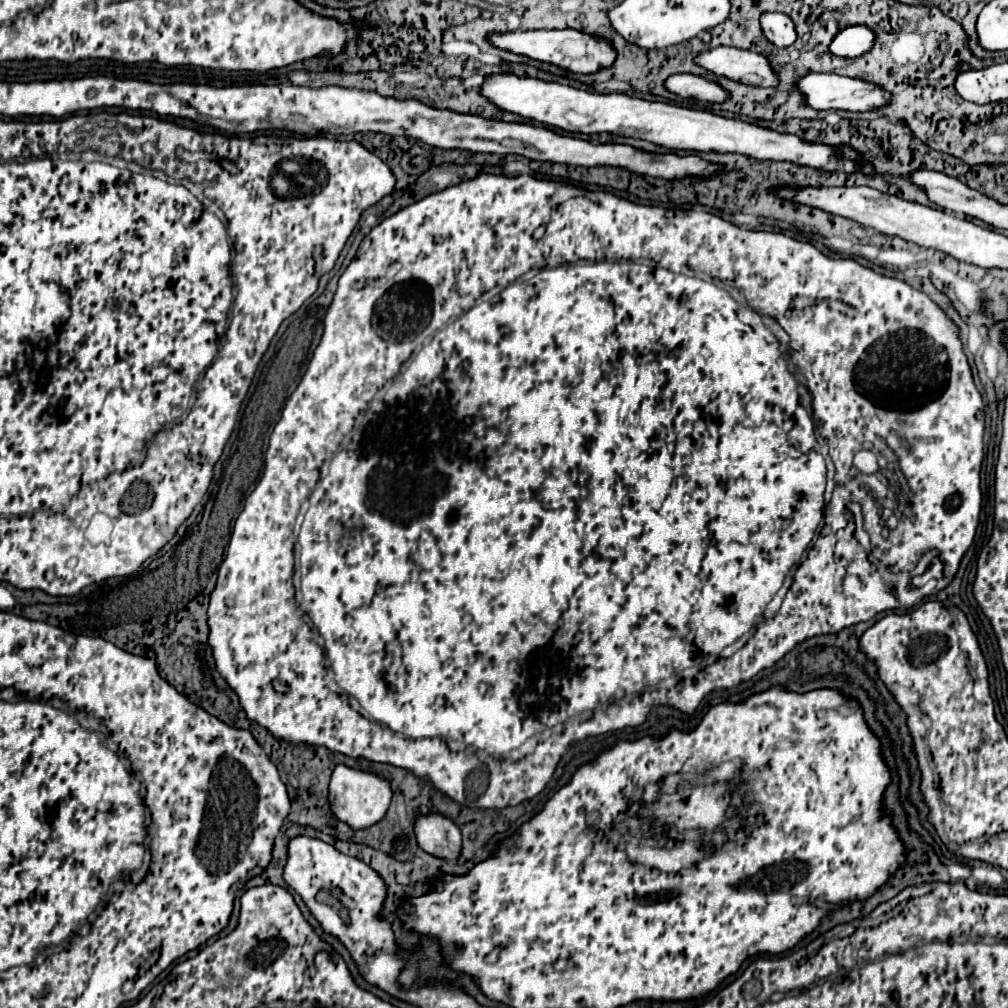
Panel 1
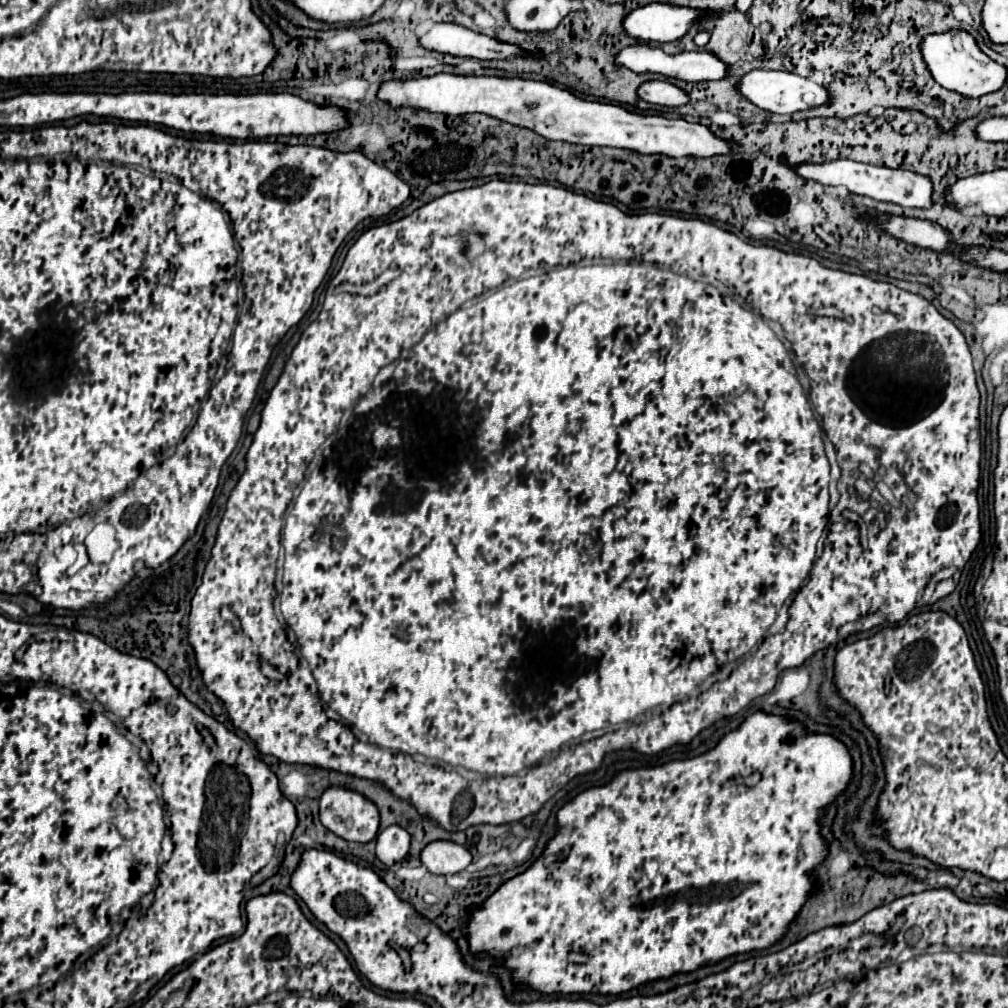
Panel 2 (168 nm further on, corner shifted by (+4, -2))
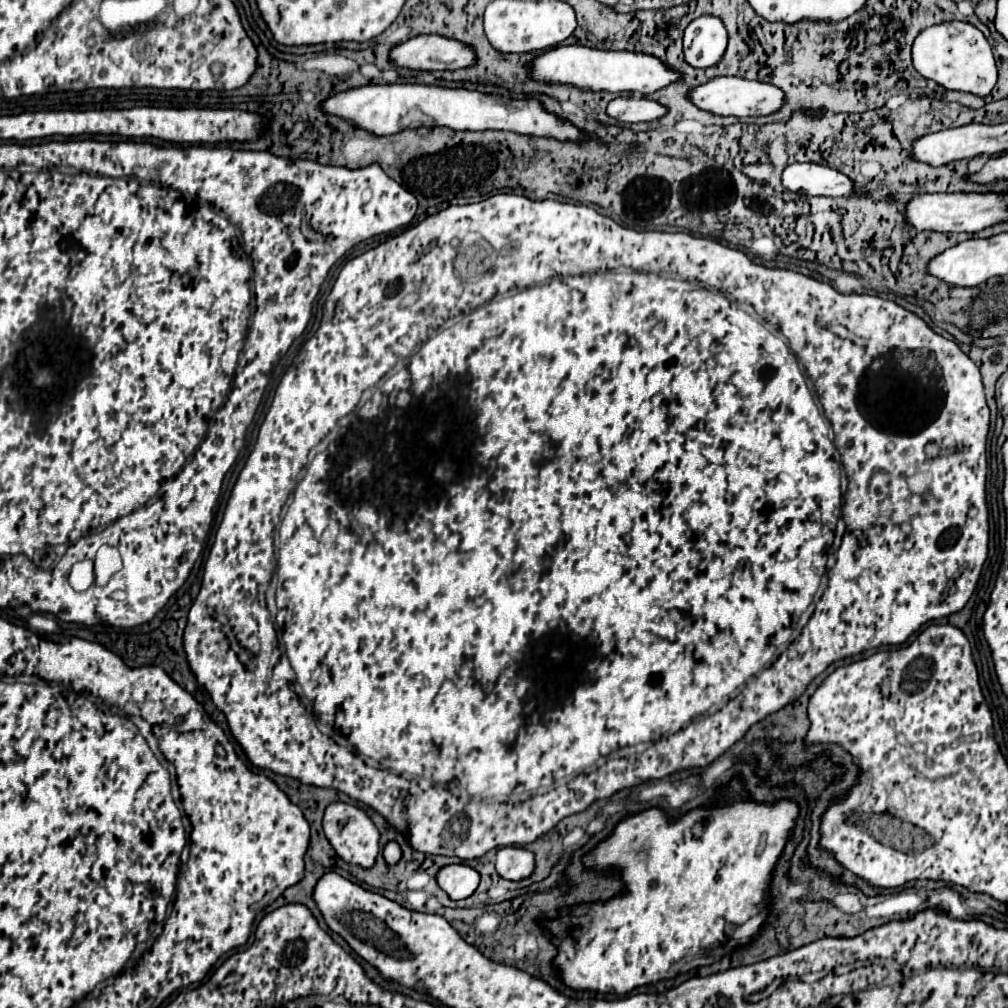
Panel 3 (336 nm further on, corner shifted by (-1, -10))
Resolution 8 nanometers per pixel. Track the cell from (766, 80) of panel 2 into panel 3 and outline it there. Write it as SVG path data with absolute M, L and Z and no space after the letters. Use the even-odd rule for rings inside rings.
M717 76L701 86L691 88L687 94L687 100L693 102L699 110L705 110L715 116L745 118L745 116L767 116L767 114L779 110L783 106L783 92L777 86L765 84L765 82L745 80L745 78L737 78L737 76Z

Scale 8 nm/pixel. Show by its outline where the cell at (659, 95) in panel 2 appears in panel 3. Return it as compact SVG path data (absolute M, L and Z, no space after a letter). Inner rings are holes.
M643 96L633 98L615 98L607 104L607 114L619 122L635 124L635 122L651 122L663 116L667 110L653 100L647 100Z

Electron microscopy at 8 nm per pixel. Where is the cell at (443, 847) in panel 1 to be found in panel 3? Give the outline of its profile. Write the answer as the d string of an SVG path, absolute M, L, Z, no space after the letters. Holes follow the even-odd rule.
M453 864L439 870L437 882L451 900L463 900L475 894L479 886L479 872L465 864Z

